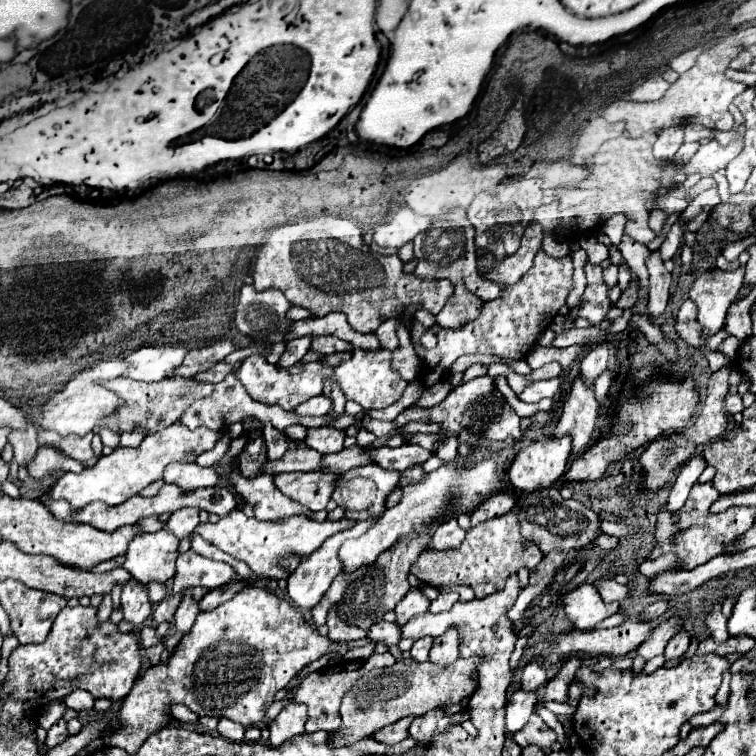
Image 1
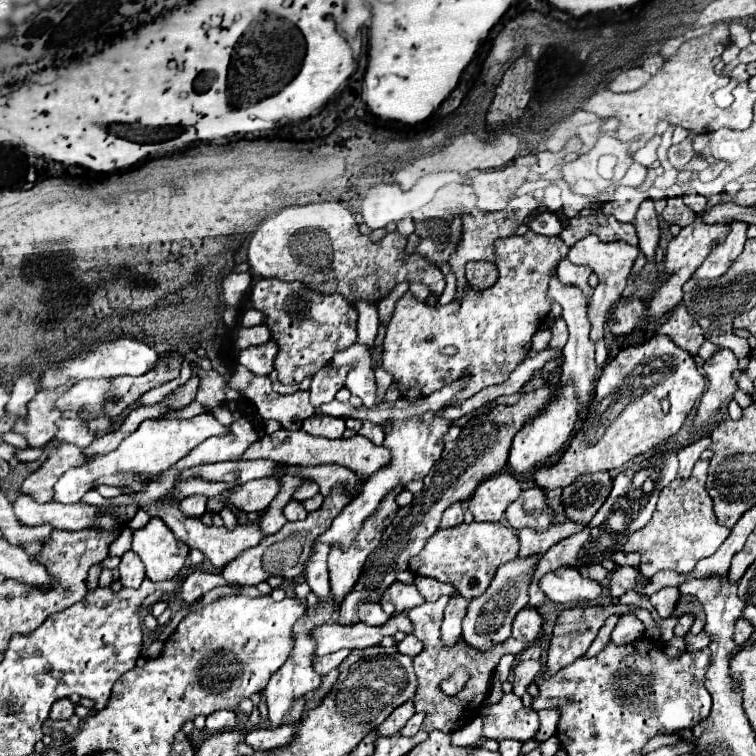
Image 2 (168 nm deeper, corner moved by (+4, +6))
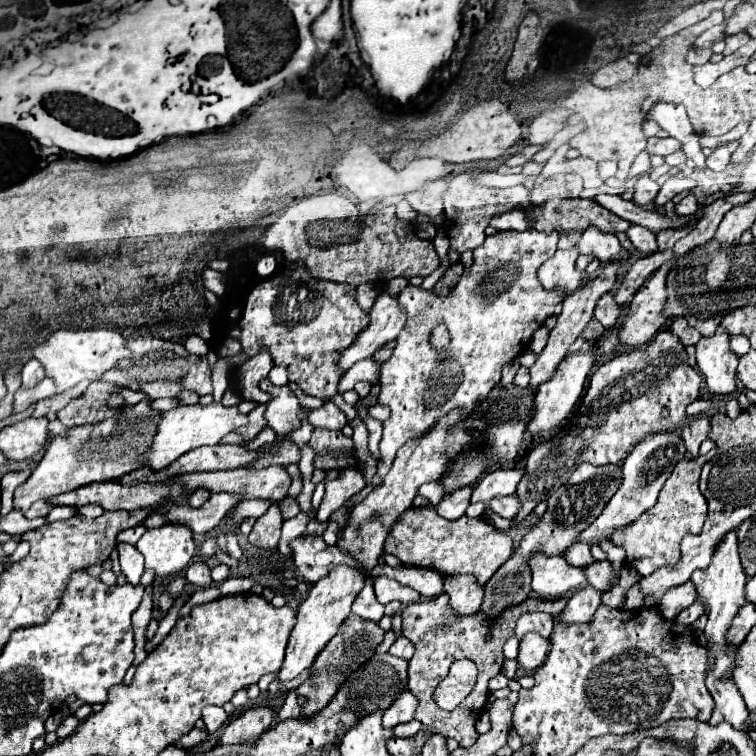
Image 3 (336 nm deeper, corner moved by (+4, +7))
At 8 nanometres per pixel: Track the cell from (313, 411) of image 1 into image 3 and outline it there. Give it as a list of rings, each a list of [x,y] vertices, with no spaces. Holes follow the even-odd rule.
[[[380,293],[374,307],[370,309],[370,325],[358,335],[352,347],[340,357],[340,367],[348,369],[356,361],[372,357],[384,343],[394,341],[406,323],[406,311],[402,311],[398,297]]]

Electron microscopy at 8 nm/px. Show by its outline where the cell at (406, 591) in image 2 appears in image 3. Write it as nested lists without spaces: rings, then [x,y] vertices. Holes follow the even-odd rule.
[[[374,577],[374,593],[382,605],[388,605],[390,601],[400,601],[402,605],[410,605],[420,599],[418,591],[414,591],[412,587],[404,587],[388,577]]]

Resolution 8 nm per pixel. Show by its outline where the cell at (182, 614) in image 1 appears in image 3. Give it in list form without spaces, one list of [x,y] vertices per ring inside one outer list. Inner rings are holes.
[[[194,561],[192,565],[188,565],[186,569],[186,579],[190,585],[194,587],[210,587],[212,585],[212,577],[210,577],[210,567],[202,561]]]

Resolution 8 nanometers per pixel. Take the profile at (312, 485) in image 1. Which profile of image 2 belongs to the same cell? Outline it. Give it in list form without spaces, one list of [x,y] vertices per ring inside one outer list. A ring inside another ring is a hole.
[[[264,476],[258,480],[250,480],[246,484],[240,484],[234,492],[222,492],[220,496],[214,496],[208,500],[208,512],[218,512],[226,500],[230,506],[240,508],[244,512],[262,512],[278,494],[280,480],[276,476]]]

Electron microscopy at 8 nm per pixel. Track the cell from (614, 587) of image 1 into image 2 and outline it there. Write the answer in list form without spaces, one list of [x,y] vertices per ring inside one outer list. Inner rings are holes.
[[[594,564],[594,566],[588,566],[588,568],[582,568],[580,574],[586,576],[588,580],[598,582],[598,584],[608,584],[608,580],[610,580],[610,572],[608,572],[606,568],[602,568],[600,564]]]

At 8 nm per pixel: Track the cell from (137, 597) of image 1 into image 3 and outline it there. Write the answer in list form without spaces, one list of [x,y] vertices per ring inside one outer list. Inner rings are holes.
[[[118,543],[118,553],[120,553],[120,565],[122,573],[126,575],[130,585],[138,585],[140,577],[144,573],[144,559],[142,553],[128,543]]]

